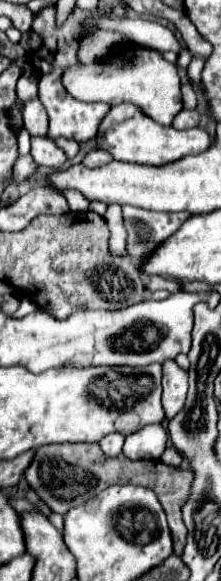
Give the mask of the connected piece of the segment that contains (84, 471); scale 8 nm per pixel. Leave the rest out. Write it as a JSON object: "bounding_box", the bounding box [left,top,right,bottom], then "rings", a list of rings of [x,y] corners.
{"bounding_box":[25,443,195,555],"rings":[[[57,443],[57,445],[45,445],[43,449],[37,449],[37,455],[33,459],[33,463],[29,465],[29,469],[25,471],[25,479],[27,483],[37,491],[37,495],[47,503],[47,507],[53,513],[61,513],[65,515],[71,507],[81,505],[83,501],[99,495],[103,489],[111,487],[111,485],[141,485],[147,487],[151,491],[155,491],[155,495],[159,497],[165,513],[167,513],[167,521],[169,521],[169,529],[171,529],[171,537],[173,537],[173,553],[181,555],[183,547],[185,547],[185,535],[187,535],[187,527],[181,519],[181,507],[185,505],[189,491],[191,491],[191,481],[195,479],[195,473],[191,473],[191,469],[181,469],[181,467],[169,467],[161,461],[131,461],[125,455],[119,457],[107,457],[97,443]]]}

